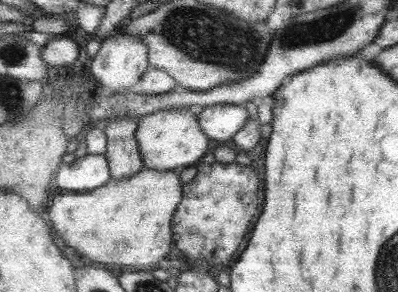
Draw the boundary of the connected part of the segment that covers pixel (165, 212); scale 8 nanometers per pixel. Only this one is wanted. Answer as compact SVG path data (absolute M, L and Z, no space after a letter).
M144 169L125 180L112 178L106 186L85 193L65 193L55 190L54 198L45 212L50 218L56 234L66 246L74 248L83 261L101 263L117 271L152 271L159 268L159 262L170 258L176 252L174 246L173 217L184 198L184 185L181 185L179 171L159 171Z

